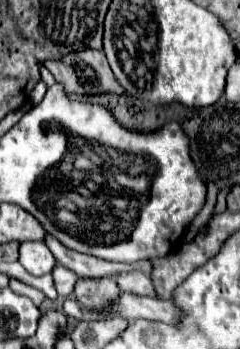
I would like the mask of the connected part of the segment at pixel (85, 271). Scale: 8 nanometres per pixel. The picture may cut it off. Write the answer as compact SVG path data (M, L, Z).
M50 234L44 236L44 244L54 254L56 262L68 270L72 270L80 278L102 278L102 276L114 276L118 270L146 270L150 274L150 262L136 262L136 264L118 264L118 262L106 262L98 260L88 254L78 254L66 246L62 246L56 238L50 238Z

